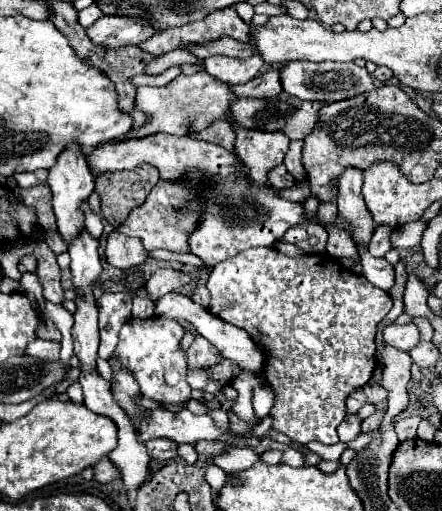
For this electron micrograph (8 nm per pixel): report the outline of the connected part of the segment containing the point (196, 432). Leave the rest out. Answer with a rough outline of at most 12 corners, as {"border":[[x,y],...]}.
{"border":[[187,408],[143,412],[141,442],[169,438],[193,444],[215,440],[219,430],[207,414]]}

